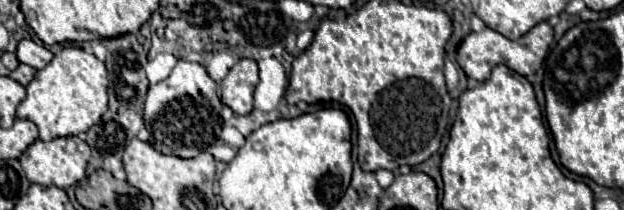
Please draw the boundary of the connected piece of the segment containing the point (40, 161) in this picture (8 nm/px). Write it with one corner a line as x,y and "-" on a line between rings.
64,136
50,142
36,140
22,156
20,164
26,172
26,178
34,184
42,186
58,186
58,188
70,188
72,184
80,182
86,176
86,166
90,160
90,148
84,140
78,136

